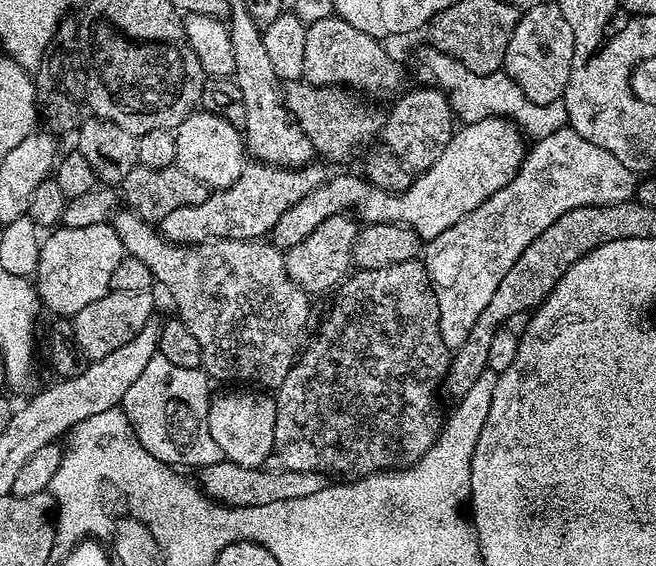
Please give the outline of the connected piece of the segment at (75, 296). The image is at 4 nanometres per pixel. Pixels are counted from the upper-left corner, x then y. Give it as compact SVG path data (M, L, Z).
M111 223L99 224L98 226L78 226L77 228L65 228L57 226L43 237L40 246L40 257L34 277L34 287L41 305L44 304L56 318L71 318L78 314L78 310L83 310L85 306L90 306L90 302L98 302L110 291L110 277L114 274L118 262L126 255L122 242L118 240L118 235L112 229Z

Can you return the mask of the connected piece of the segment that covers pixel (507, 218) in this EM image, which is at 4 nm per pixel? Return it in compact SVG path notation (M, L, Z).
M563 127L548 137L537 139L525 151L524 163L516 177L498 194L490 194L478 210L470 210L466 218L454 222L450 230L442 230L438 238L427 241L422 252L424 269L438 298L438 326L442 342L450 350L462 346L470 335L478 314L486 310L486 302L498 290L506 270L518 262L518 254L551 226L566 210L582 206L617 204L637 195L638 176L631 172L610 150L586 142L582 134Z

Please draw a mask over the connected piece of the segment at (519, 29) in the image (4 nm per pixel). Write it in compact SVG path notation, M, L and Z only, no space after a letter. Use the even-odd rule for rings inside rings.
M555 2L523 9L514 34L506 46L503 71L521 87L522 93L532 103L550 104L559 101L570 78L570 66L574 62L574 30L562 15Z

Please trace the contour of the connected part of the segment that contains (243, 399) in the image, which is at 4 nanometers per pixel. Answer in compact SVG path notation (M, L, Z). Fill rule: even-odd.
M250 390L254 392L224 392L221 396L213 395L208 405L208 429L210 438L218 446L223 459L234 462L246 468L260 468L274 452L274 422L276 421L276 401L267 391Z

